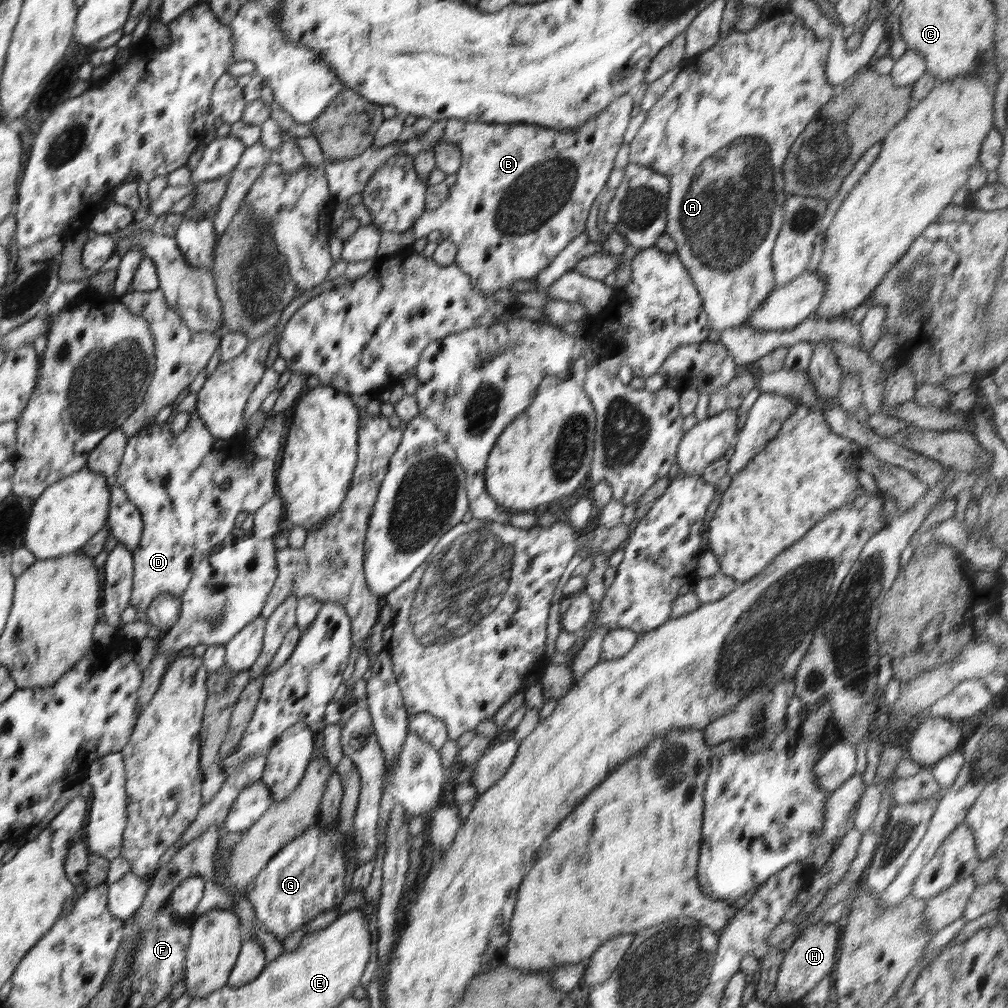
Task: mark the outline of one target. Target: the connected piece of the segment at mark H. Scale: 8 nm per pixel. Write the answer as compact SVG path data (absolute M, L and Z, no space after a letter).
M821 920L801 932L801 935L792 943L785 954L781 962L781 969L777 974L773 996L778 998L778 1002L788 1004L794 1000L800 1000L822 978L834 973L839 952L838 938L840 938L840 934L842 934L842 929L838 929L834 923L826 924Z

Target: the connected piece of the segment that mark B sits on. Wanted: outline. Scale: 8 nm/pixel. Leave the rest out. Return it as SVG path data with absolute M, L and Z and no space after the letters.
M638 86L612 101L604 111L584 126L574 131L558 131L547 127L538 127L531 123L486 123L480 121L458 121L446 118L434 122L432 127L417 139L404 143L394 142L382 148L368 147L360 156L327 162L325 178L330 194L338 201L345 201L352 195L360 195L367 182L396 153L404 153L410 158L418 153L433 150L436 144L456 144L461 152L461 166L458 180L449 188L447 200L437 209L425 210L411 228L415 240L428 236L433 230L439 230L441 236L453 242L457 248L455 264L470 277L471 283L481 293L494 293L508 289L512 282L520 279L533 279L560 254L576 236L586 232L586 219L608 181L615 157L623 144L630 113L635 107L633 99Z

